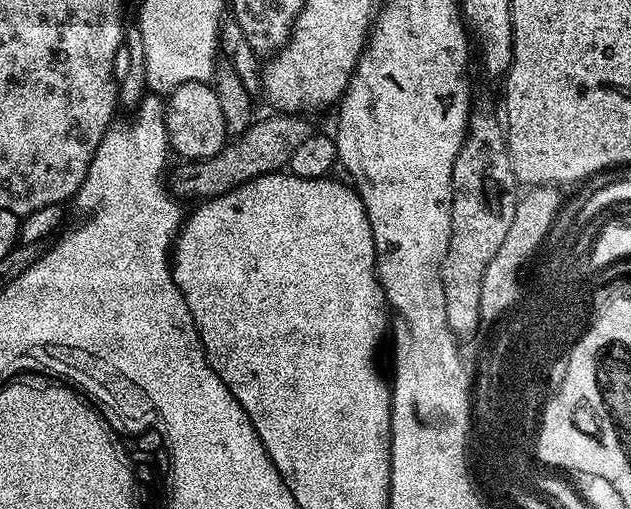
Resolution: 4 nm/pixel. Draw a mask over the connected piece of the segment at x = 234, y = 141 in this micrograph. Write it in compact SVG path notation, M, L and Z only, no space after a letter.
M272 114L269 120L253 119L252 124L238 137L229 139L218 154L205 160L181 163L181 168L170 176L170 191L173 197L200 196L211 198L226 194L248 180L265 176L271 172L287 169L290 154L306 139L313 135L314 128L304 121L300 114Z

